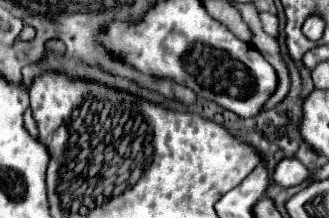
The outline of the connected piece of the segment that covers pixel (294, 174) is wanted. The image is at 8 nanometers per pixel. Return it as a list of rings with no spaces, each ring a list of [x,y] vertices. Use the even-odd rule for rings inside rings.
[[[286,157],[276,165],[272,181],[280,187],[292,187],[302,183],[308,175],[310,175],[308,169],[296,157]]]

